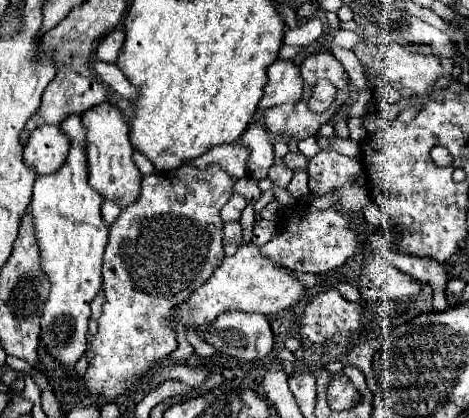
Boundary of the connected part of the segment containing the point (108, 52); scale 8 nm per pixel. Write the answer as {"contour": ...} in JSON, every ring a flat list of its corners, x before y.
{"contour":[[113,30,109,32,109,36,105,36,99,46,97,46,97,58,103,60,103,62,117,62,117,54,123,46,123,40,125,40,125,32,123,30]]}

